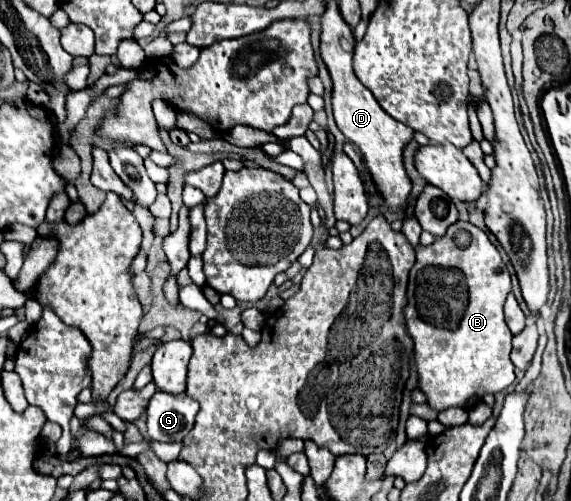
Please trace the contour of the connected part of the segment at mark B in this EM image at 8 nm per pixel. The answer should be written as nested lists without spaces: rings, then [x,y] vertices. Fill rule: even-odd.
[[[456,221],[446,235],[438,237],[432,245],[420,245],[416,249],[416,263],[410,269],[408,281],[408,305],[404,307],[406,331],[414,341],[414,359],[418,371],[418,387],[426,395],[426,403],[434,411],[450,407],[472,409],[482,401],[486,393],[500,393],[508,389],[516,375],[510,361],[512,331],[504,321],[504,301],[510,293],[510,273],[492,245],[488,235],[468,221]]]

